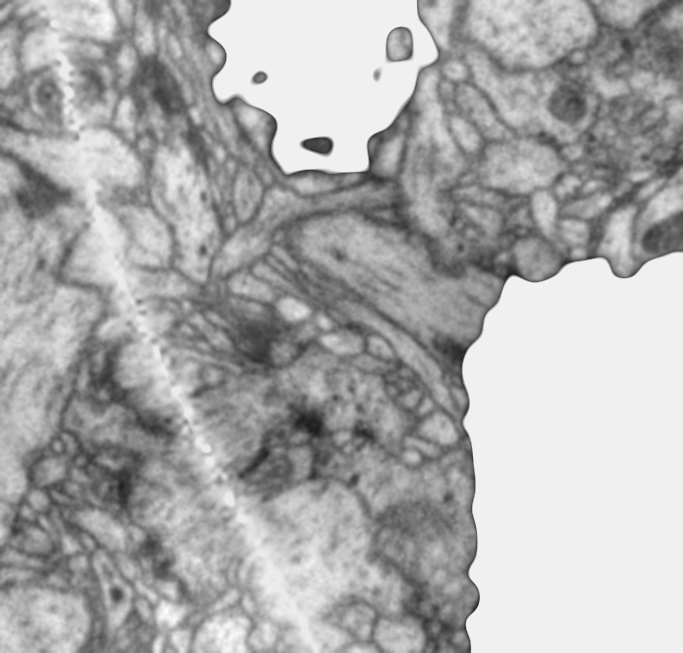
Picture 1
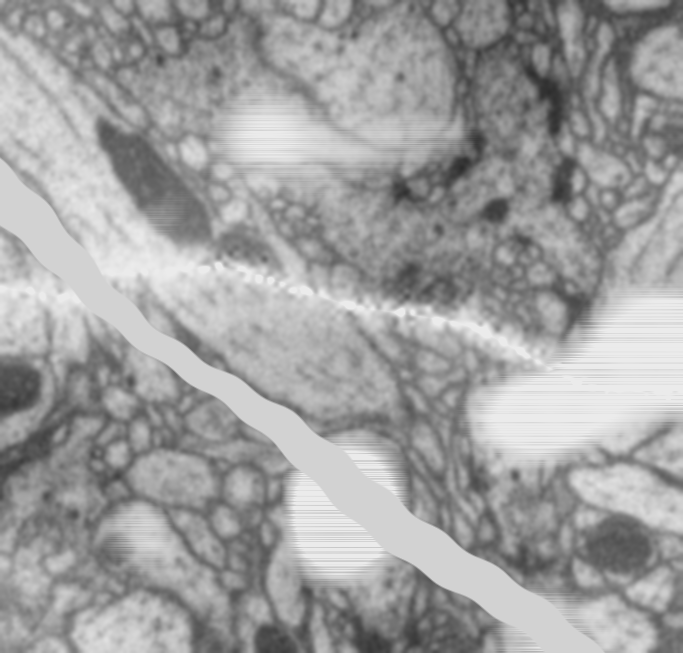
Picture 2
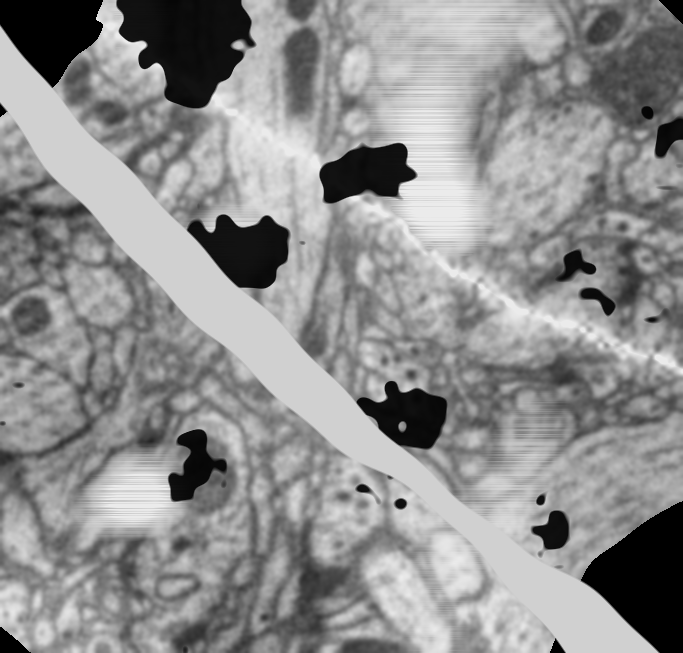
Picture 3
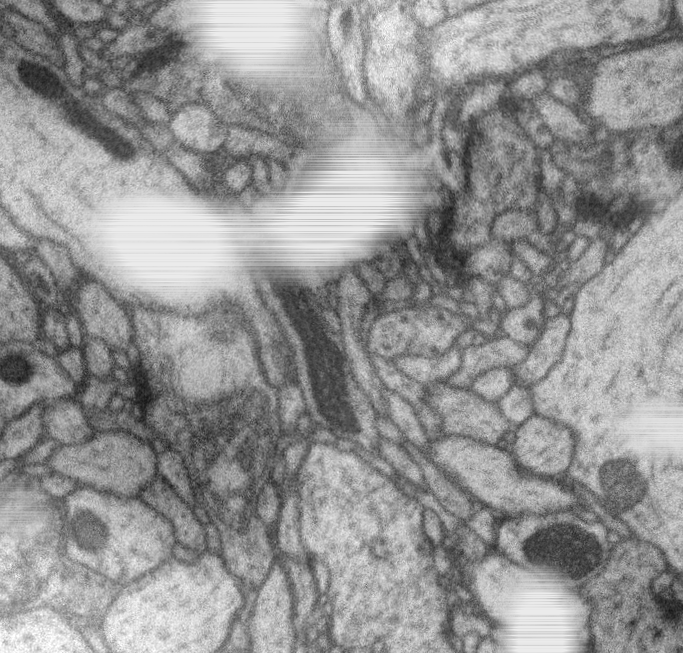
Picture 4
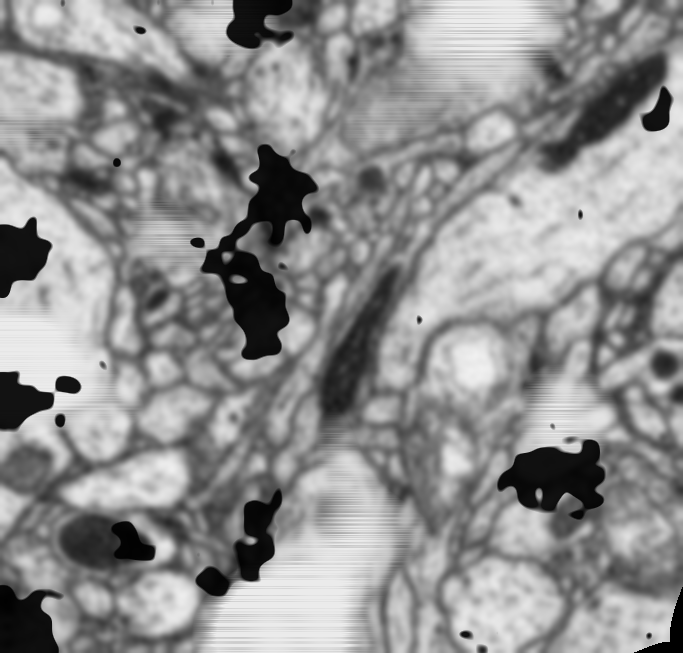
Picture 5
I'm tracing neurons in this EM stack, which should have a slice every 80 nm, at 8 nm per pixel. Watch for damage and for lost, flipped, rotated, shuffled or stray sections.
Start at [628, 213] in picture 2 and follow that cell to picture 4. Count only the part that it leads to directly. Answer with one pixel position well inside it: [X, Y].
[589, 265]

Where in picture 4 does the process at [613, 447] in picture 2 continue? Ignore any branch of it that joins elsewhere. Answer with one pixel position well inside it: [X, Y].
[542, 447]

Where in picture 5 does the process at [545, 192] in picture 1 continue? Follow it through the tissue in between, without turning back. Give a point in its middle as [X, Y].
[576, 363]

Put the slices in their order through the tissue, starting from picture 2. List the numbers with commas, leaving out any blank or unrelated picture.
2, 1, 3, 5, 4

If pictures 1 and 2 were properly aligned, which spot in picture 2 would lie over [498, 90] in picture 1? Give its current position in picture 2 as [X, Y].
[181, 559]

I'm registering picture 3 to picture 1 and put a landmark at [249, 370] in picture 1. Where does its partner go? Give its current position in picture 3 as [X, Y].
[459, 364]

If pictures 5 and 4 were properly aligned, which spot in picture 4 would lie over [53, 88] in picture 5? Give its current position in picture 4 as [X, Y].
[638, 81]

